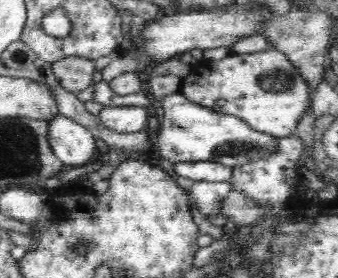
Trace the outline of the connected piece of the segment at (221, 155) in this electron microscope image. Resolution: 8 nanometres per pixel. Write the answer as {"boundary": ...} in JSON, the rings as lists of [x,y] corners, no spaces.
{"boundary":[[[181,91],[161,94],[158,104],[165,108],[162,132],[157,137],[156,157],[171,162],[213,161],[240,167],[263,161],[280,152],[282,137],[253,129],[244,118],[225,114],[189,100]]]}

